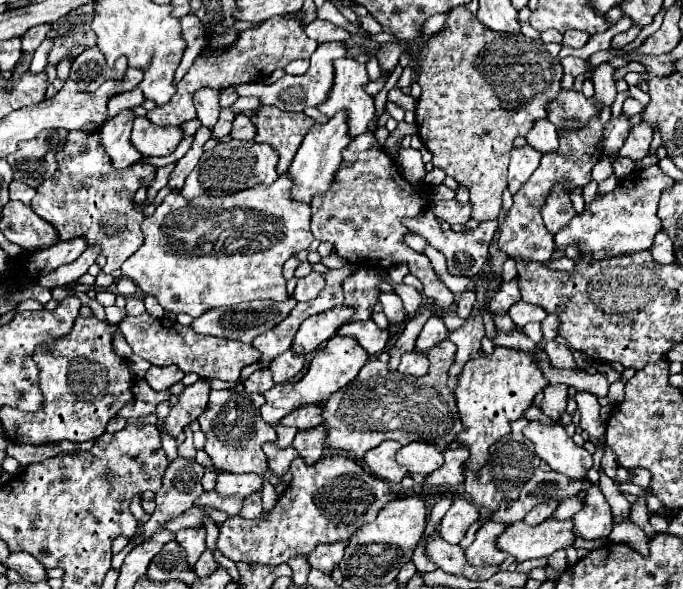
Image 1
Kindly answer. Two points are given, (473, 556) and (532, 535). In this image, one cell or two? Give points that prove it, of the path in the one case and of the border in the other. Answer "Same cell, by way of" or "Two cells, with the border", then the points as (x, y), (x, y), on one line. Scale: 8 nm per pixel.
Two cells, with the border (509, 555), (504, 550), (500, 550), (499, 545), (497, 545), (497, 539), (499, 539), (500, 534), (503, 534), (503, 531), (506, 531), (510, 523)

